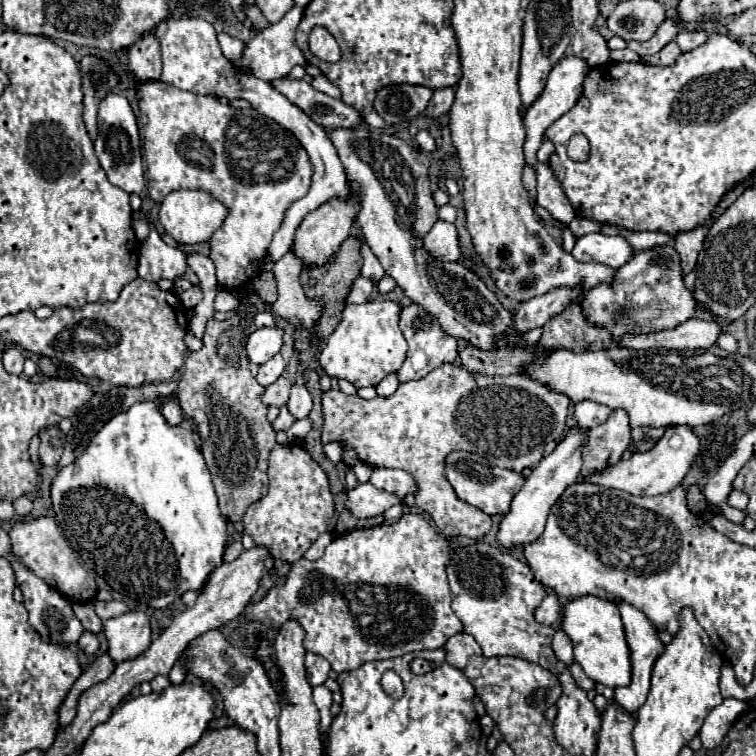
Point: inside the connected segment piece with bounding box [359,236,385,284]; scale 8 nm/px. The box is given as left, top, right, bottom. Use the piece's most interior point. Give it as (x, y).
(371, 269)

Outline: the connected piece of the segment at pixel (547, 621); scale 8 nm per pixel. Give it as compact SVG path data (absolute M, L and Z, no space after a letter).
M549 592L549 594L541 600L539 608L535 610L535 620L537 620L539 624L551 626L551 624L555 624L555 622L559 620L559 616L561 616L559 598L557 598L555 592Z

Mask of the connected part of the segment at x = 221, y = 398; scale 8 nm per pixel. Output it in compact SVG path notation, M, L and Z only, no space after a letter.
M243 314L223 322L209 318L203 336L205 348L189 352L177 386L183 414L197 422L203 440L201 452L215 484L221 514L231 522L241 520L247 506L267 494L267 458L277 442L275 430L267 422L267 406L261 400L265 388L255 380L245 354L247 324Z

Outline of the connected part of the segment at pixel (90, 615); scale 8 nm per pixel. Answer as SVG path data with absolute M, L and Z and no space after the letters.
M75 604L73 610L75 610L75 616L81 620L81 624L87 632L93 632L93 634L103 632L103 622L95 614L93 604Z

